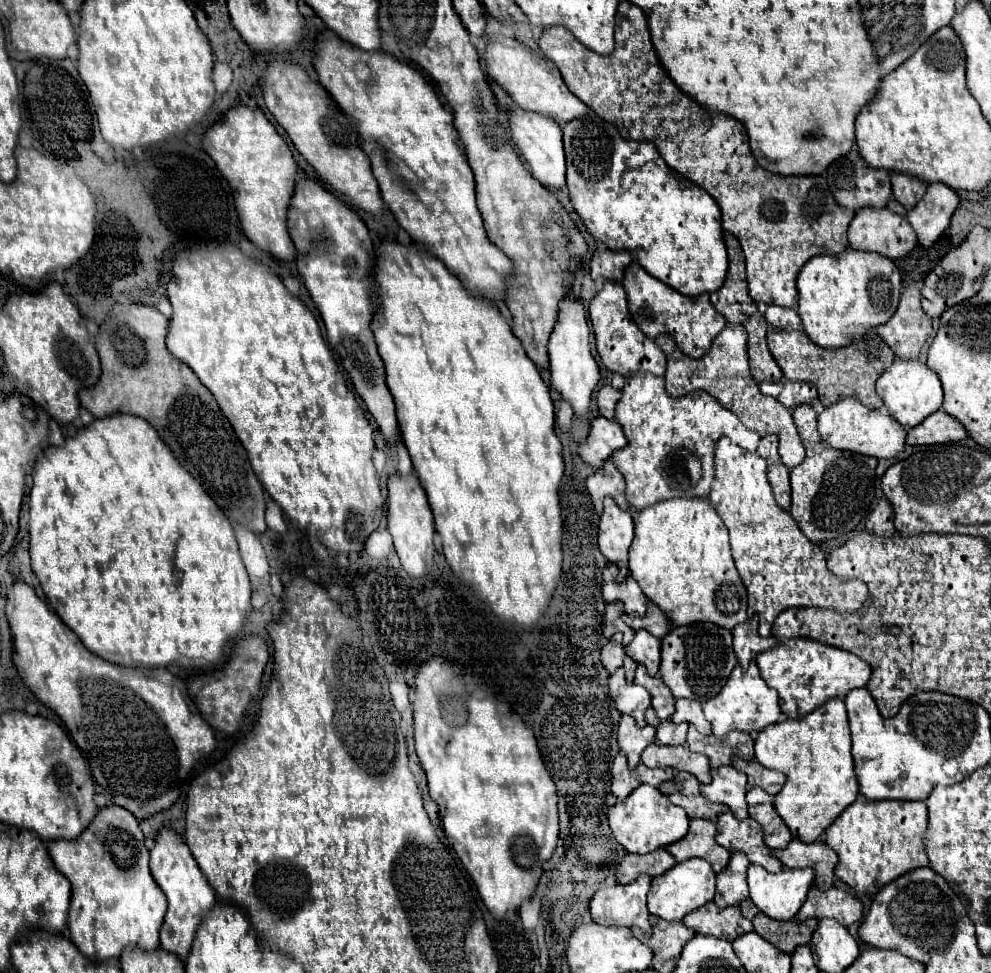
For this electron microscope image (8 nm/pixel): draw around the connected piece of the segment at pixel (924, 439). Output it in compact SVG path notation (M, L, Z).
M939 409L907 433L907 445L943 445L963 441L965 437L965 427Z

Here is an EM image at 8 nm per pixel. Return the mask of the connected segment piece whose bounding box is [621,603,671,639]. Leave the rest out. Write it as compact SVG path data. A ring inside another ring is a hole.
M647 603L647 613L643 617L629 617L629 615L621 615L621 619L631 627L631 629L647 629L651 635L655 637L665 637L671 631L671 623L665 617L665 613L661 613L661 609L653 603Z

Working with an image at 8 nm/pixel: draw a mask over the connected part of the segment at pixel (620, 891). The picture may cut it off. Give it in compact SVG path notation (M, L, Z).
M639 875L629 885L615 885L599 889L591 899L591 917L599 925L637 925L643 933L651 933L647 893L651 879L649 875Z

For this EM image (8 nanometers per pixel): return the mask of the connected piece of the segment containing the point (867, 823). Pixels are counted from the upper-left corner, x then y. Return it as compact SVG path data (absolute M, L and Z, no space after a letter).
M857 799L825 831L825 843L839 857L839 863L835 867L835 877L845 881L857 893L875 895L889 881L895 881L897 877L901 877L913 869L927 867L927 855L923 849L925 829L927 829L927 805L923 801L865 801L865 799Z

